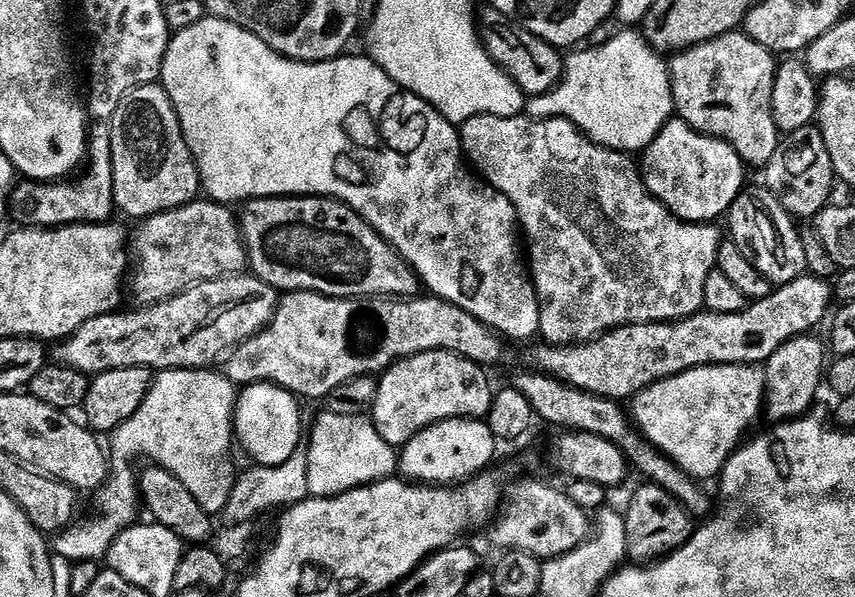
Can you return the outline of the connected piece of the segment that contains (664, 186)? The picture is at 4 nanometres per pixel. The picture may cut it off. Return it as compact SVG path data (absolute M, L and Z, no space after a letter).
M673 118L665 124L664 129L650 142L650 146L644 149L639 165L640 175L644 177L644 184L650 194L658 198L658 202L662 202L662 206L670 209L679 220L685 220L688 224L719 221L719 216L721 219L735 205L732 203L739 198L744 188L746 165L734 146L725 140L695 132L685 120L679 118Z

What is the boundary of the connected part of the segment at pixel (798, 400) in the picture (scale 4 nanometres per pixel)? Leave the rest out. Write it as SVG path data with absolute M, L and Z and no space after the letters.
M816 334L807 336L795 336L790 338L790 342L786 342L782 346L778 346L778 350L774 350L774 354L766 361L764 368L764 391L766 393L766 416L772 419L772 422L783 422L785 420L795 420L807 413L808 408L816 400L816 395L820 392L820 380L825 379L826 364L824 368L824 348L826 352L826 344L816 337Z

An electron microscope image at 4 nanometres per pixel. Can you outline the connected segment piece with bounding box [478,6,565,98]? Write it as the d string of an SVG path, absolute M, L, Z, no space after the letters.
M491 6L485 8L485 12L483 9L478 16L478 31L484 49L490 54L492 61L518 85L525 97L541 96L556 87L564 74L565 57L561 49L530 34L530 30L513 22L496 8Z

